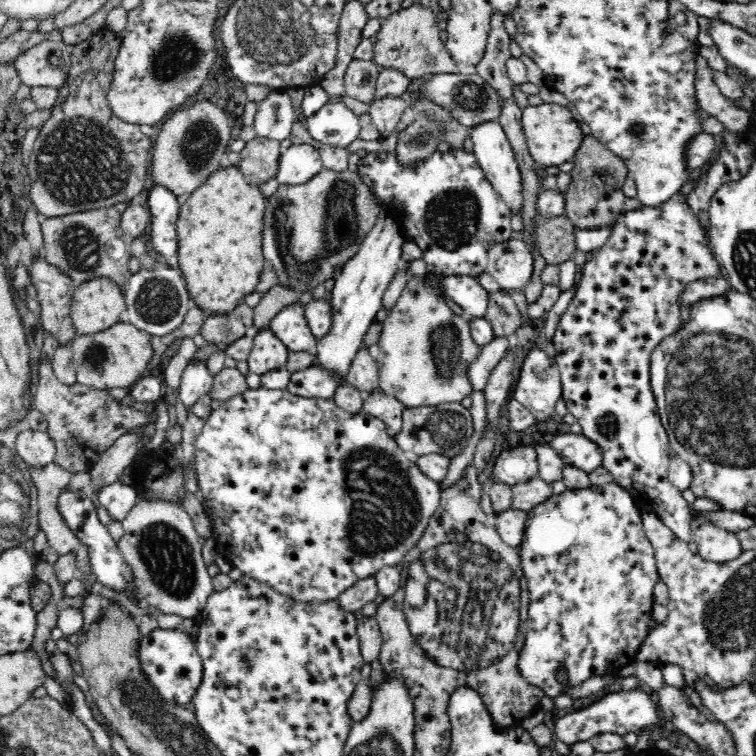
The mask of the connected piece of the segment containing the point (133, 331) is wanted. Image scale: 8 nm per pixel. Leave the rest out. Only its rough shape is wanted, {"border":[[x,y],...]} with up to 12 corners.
{"border":[[122,321],[70,343],[77,382],[129,390],[151,335]]}

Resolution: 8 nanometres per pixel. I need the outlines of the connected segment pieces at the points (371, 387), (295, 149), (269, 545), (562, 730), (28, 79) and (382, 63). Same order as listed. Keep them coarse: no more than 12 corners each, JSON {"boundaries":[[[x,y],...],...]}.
{"boundaries":[[[360,348],[346,383],[359,392],[381,392],[376,357]],[[317,147],[280,155],[279,184],[301,185],[324,168]],[[249,389],[195,441],[217,554],[304,603],[441,485],[382,420]],[[646,688],[607,693],[555,722],[566,744],[659,724]],[[48,38],[14,64],[30,88],[60,88],[71,68],[70,49]],[[401,8],[381,24],[373,61],[411,80],[458,73],[436,10]]]}

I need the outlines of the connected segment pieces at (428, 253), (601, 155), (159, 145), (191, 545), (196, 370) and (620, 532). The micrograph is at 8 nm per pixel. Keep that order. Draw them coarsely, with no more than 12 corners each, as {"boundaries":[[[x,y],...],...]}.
{"boundaries":[[[473,152],[358,174],[402,214],[426,270],[477,276],[510,240],[510,207]],[[583,136],[565,194],[578,229],[614,223],[626,163]],[[208,100],[172,113],[153,182],[181,200],[220,168],[228,115]],[[138,500],[117,545],[147,609],[197,618],[215,590],[183,508]],[[189,362],[179,399],[192,407],[209,395],[213,378],[207,363]],[[616,483],[527,513],[518,671],[636,662],[660,582]]]}

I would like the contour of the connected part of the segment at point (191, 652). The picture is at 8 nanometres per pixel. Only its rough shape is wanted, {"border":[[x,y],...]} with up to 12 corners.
{"border":[[142,636],[140,668],[166,703],[192,707],[203,677],[195,639]]}

